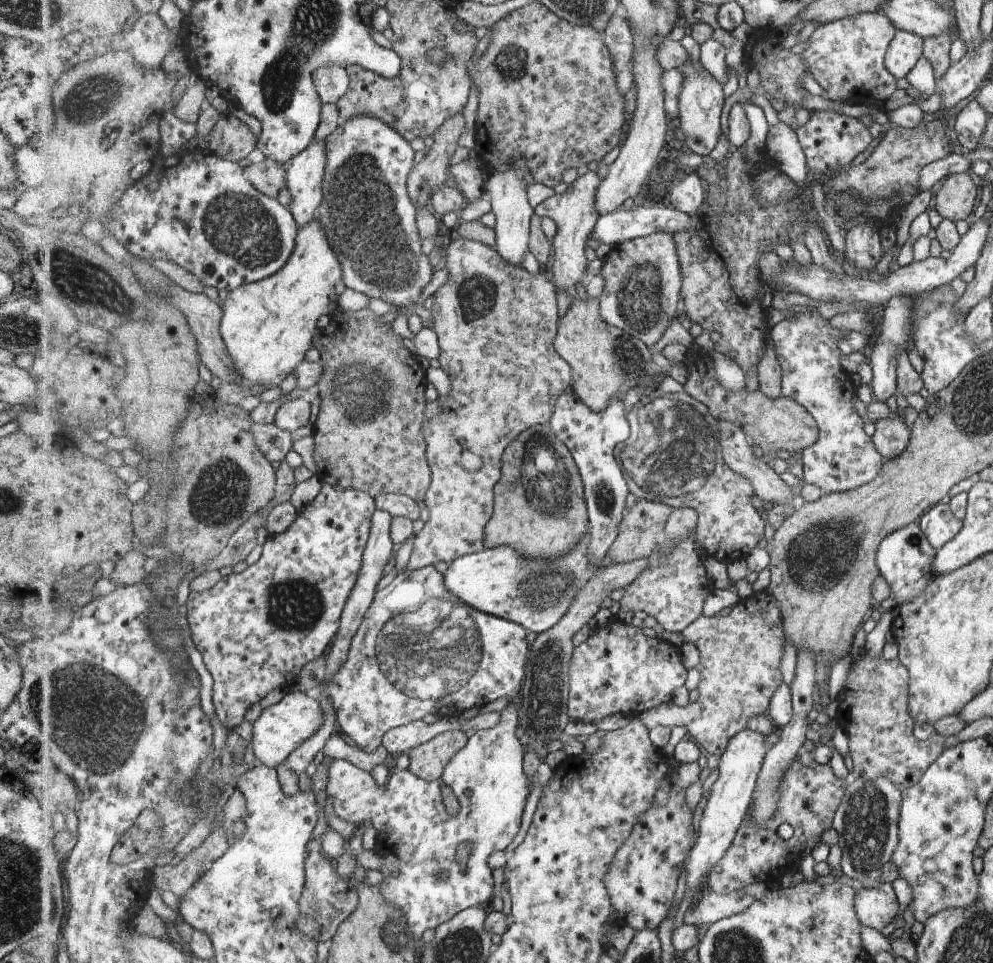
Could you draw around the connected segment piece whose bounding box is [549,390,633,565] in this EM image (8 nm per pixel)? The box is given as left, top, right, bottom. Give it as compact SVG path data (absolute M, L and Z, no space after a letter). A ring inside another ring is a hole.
M572 390L571 394L563 393L559 397L549 422L557 438L570 448L584 482L592 536L588 555L594 565L607 560L607 554L620 533L620 524L625 520L625 506L629 506L629 492L632 492L629 473L618 455L621 442L627 441L633 433L629 402L623 402L622 398L612 398L606 409L594 411Z

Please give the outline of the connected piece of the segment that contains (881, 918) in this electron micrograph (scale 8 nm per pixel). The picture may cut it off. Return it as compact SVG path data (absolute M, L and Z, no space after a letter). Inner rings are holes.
M883 883L876 889L861 888L856 893L856 911L861 924L883 931L893 920L899 906L893 896L891 883Z

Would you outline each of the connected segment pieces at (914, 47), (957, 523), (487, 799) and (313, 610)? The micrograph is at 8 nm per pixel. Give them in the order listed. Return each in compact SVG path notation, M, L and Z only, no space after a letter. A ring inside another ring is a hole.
M897 29L885 53L885 66L891 78L903 78L923 56L923 38Z
M937 502L927 512L923 512L917 522L934 549L951 541L963 526L963 519L957 518L951 506L945 502Z
M510 701L501 711L500 721L492 728L479 729L468 738L468 745L464 746L445 767L443 776L436 781L428 781L417 776L410 768L393 770L390 772L385 787L373 784L375 790L375 806L371 824L377 830L377 838L374 850L379 853L385 863L381 872L386 877L381 888L387 900L400 906L405 911L407 924L411 926L411 932L418 938L417 946L421 944L421 936L429 930L436 929L465 909L486 906L493 898L495 892L495 880L493 870L489 868L489 856L497 850L508 851L509 844L515 840L515 836L521 830L523 824L523 812L527 806L527 798L531 794L529 778L525 774L525 745L517 736L517 728L520 724L520 711L518 701ZM453 793L460 805L460 810L455 818L447 814L445 796ZM461 842L473 843L471 855L465 865L459 866L457 862L457 848ZM443 871L449 876L443 880L437 880L437 874Z
M324 483L319 496L301 511L287 532L267 538L263 545L262 554L254 565L248 566L240 573L231 573L223 577L211 590L202 593L191 592L189 594L187 618L193 642L203 656L206 668L213 676L213 707L217 718L227 730L232 730L235 726L239 726L243 720L246 720L248 710L253 705L261 702L271 690L280 688L286 691L287 687L301 674L301 670L303 670L303 666L307 662L315 660L321 655L327 655L331 644L336 639L337 633L340 632L346 602L356 586L357 579L360 577L360 570L364 562L364 552L372 534L372 518L376 509L375 497L371 496L367 491L359 491L357 489L337 490L332 484Z

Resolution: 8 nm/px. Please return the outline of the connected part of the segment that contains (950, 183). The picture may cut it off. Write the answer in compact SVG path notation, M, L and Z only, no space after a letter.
M969 172L950 174L933 189L931 206L941 218L951 222L970 220L969 212L973 210L977 189L971 182Z

